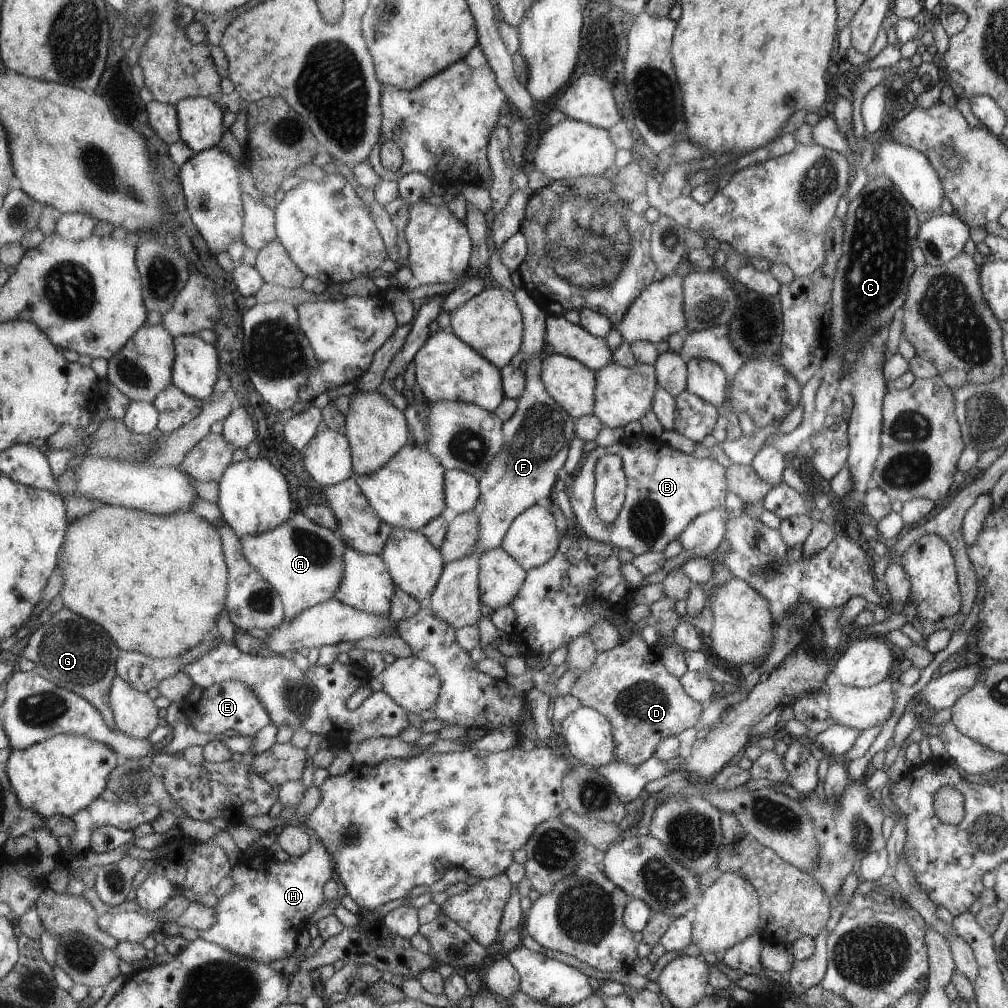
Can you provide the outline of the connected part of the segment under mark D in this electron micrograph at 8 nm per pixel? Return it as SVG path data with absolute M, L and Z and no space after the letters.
M650 621L639 622L636 632L622 645L601 653L595 660L593 668L587 670L581 678L576 680L568 693L578 698L583 707L593 708L608 718L613 726L613 738L616 741L616 761L635 767L649 761L661 740L676 737L685 729L696 727L704 705L685 694L678 678L667 673L653 648L649 647L645 638L638 633L641 626L647 622Z

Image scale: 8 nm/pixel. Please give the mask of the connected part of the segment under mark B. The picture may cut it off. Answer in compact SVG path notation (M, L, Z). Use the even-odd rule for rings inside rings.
M639 436L637 440L595 448L581 466L573 486L567 488L576 521L586 537L605 542L613 548L629 550L636 556L653 550L662 552L698 515L724 508L727 492L727 470L712 458L695 459L651 436L646 441ZM609 454L621 456L628 479L622 512L611 524L601 520L594 504L596 467Z

